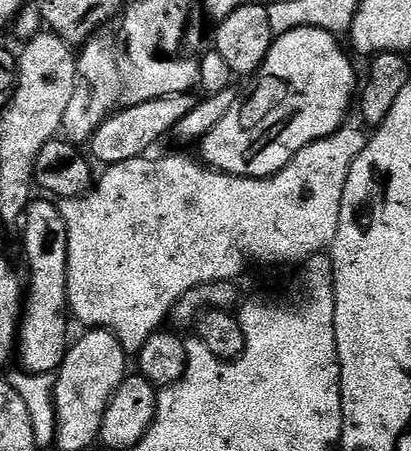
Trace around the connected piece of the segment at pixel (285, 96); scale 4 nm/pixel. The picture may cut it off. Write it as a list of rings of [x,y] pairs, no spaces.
[[[292,28],[291,31],[277,35],[266,62],[257,74],[249,79],[250,87],[246,95],[239,97],[236,104],[208,132],[206,138],[201,139],[201,161],[214,170],[222,170],[226,174],[235,174],[244,178],[271,177],[280,172],[293,160],[301,149],[322,138],[337,133],[347,121],[346,113],[352,110],[352,103],[356,98],[356,87],[359,85],[359,75],[354,75],[354,66],[348,55],[342,51],[342,46],[335,35],[320,28]]]

